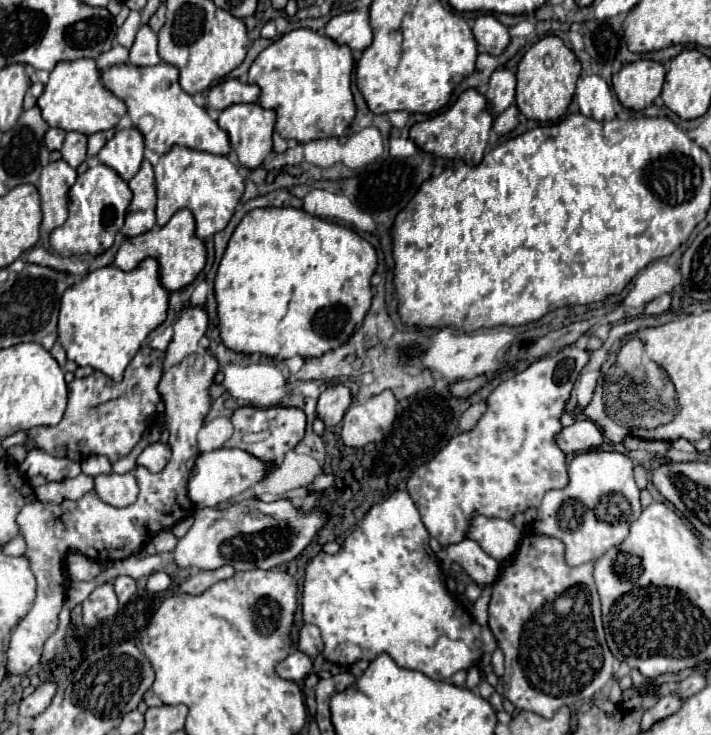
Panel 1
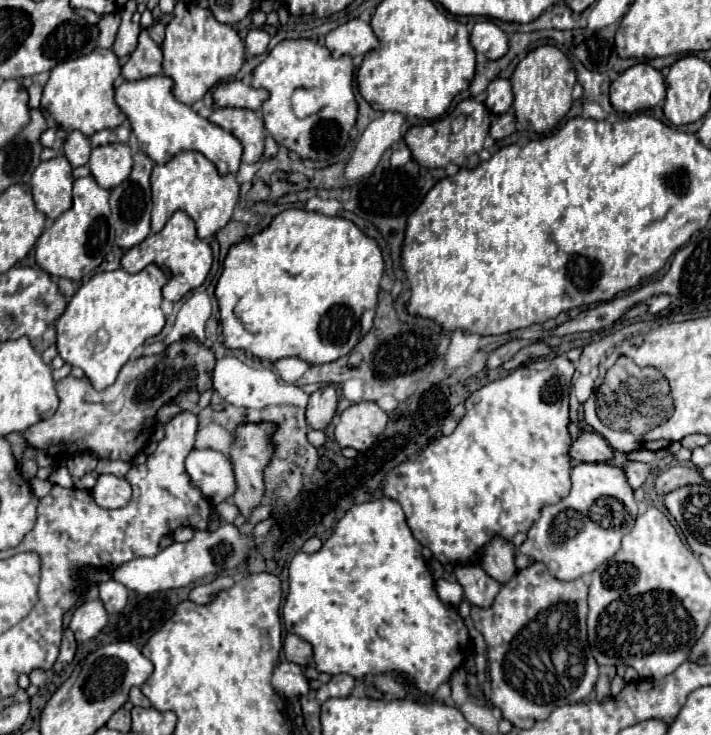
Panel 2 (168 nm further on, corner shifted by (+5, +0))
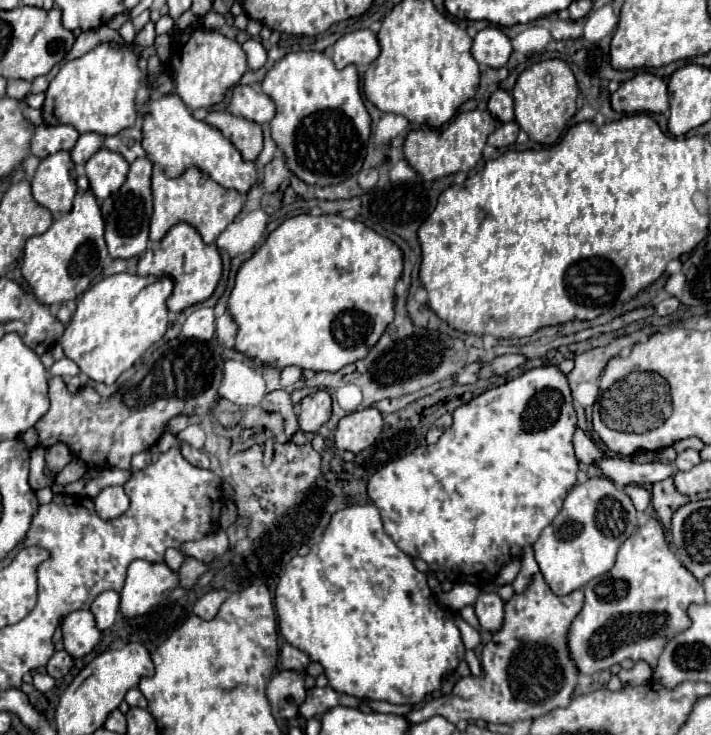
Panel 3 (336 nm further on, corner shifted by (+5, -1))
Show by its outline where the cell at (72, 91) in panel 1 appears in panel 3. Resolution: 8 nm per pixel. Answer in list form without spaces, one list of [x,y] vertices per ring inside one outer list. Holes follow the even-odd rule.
[[[100,43],[86,55],[66,61],[58,75],[50,81],[50,87],[46,91],[46,101],[42,107],[42,117],[46,125],[72,125],[80,133],[100,133],[100,135],[116,135],[126,127],[132,127],[136,123],[136,93],[142,87],[144,73],[138,67],[138,55],[132,51],[132,45],[112,45],[112,43]]]

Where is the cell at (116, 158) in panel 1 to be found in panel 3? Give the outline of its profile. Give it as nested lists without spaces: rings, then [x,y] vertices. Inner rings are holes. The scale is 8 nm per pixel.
[[[100,149],[88,163],[86,163],[86,177],[90,181],[90,189],[98,199],[106,199],[108,195],[116,193],[128,173],[128,163],[120,153],[112,153],[108,149]]]

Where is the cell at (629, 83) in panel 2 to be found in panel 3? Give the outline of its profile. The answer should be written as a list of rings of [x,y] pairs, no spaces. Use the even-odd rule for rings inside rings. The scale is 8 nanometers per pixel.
[[[638,73],[612,93],[612,109],[620,113],[666,113],[668,85],[652,73]]]

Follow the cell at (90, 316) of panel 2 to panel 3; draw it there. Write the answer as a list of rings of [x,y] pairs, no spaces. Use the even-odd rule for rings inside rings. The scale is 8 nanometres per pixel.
[[[130,273],[104,277],[78,297],[76,313],[60,339],[64,355],[72,359],[92,381],[112,385],[166,333],[166,299],[172,289],[174,283],[168,277],[140,277]]]

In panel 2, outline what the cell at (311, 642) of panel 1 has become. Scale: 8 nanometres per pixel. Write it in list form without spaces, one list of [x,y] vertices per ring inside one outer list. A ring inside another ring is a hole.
[[[296,634],[286,636],[284,654],[286,654],[286,660],[296,662],[300,666],[312,664],[312,646],[306,640],[302,640],[300,636],[296,636]]]

